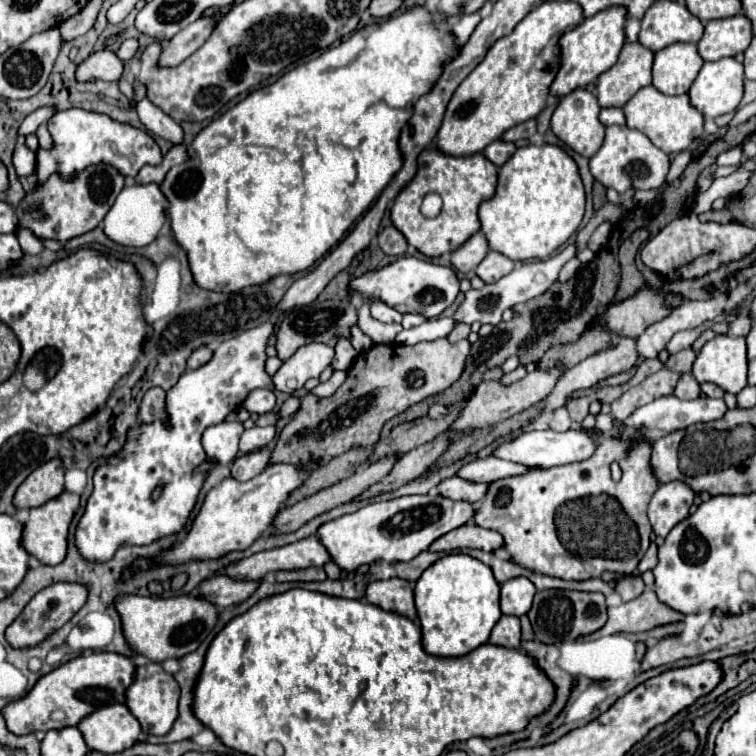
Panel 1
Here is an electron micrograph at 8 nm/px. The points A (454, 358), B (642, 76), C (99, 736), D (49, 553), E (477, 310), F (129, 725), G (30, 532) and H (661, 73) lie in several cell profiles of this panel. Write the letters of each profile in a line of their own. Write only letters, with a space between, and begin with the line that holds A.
A
B
C F
D G
E
H

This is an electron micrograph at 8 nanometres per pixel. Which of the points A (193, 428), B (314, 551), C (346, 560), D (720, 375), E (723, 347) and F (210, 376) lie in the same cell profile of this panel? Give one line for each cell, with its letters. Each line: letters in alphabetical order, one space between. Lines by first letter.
A F
B
C
D E

